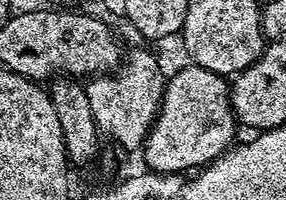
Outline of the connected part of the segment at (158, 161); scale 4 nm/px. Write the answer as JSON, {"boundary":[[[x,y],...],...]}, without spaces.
{"boundary":[[[186,62],[175,76],[171,75],[166,81],[162,104],[158,107],[158,116],[146,136],[146,143],[140,149],[140,155],[146,159],[145,167],[149,171],[186,174],[210,164],[215,157],[221,156],[231,147],[236,140],[234,128],[236,129],[236,121],[230,105],[230,86],[227,77],[212,70],[204,70],[204,66],[199,64]]]}

